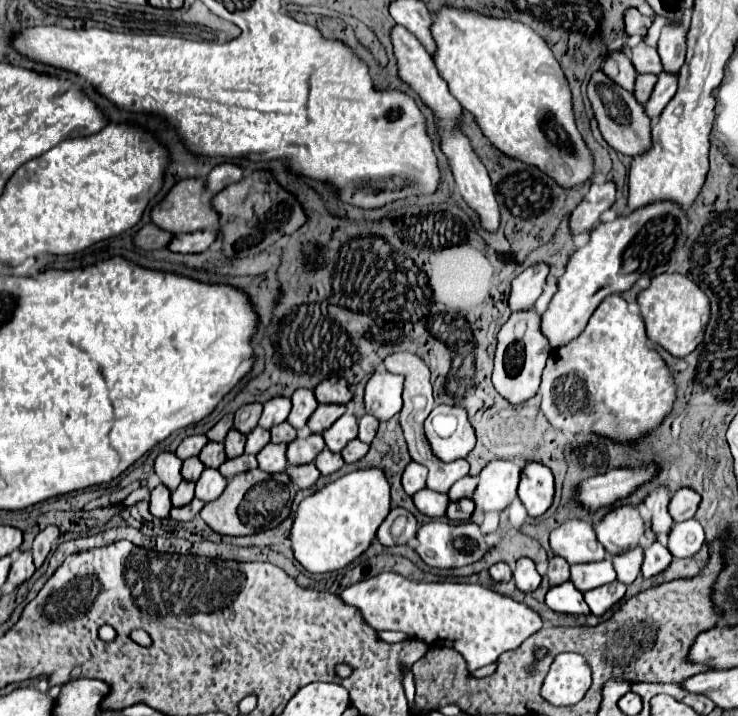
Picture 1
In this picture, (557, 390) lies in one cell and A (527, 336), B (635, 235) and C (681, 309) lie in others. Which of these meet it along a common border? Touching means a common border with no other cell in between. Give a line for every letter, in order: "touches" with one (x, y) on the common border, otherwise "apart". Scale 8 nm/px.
A: touches (542, 371)
B: touches (586, 322)
C: touches (644, 327)

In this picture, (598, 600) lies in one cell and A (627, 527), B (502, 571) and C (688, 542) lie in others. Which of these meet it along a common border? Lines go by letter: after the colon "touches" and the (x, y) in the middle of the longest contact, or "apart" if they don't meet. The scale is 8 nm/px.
A: apart
B: apart
C: apart

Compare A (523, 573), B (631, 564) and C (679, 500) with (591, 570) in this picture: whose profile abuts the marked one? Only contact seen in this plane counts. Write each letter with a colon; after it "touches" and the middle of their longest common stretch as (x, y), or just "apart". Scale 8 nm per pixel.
A: apart
B: touches (614, 567)
C: apart

